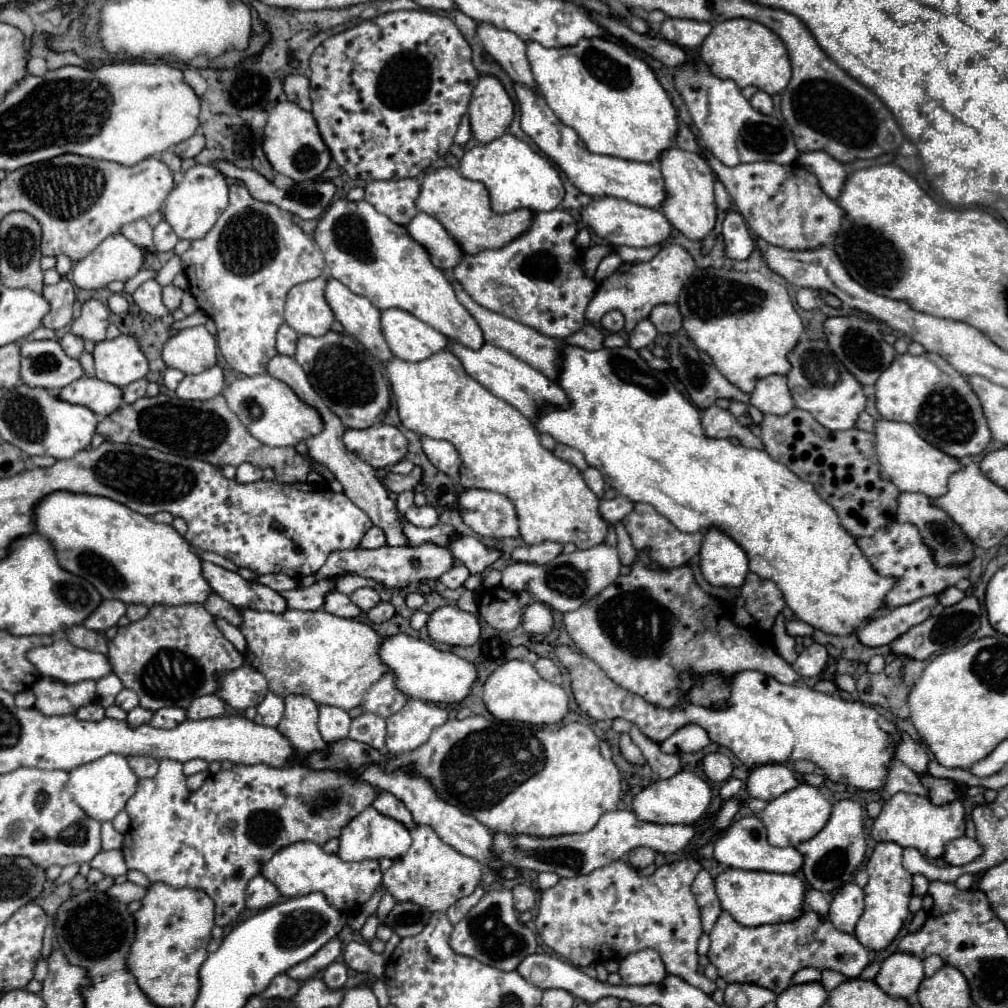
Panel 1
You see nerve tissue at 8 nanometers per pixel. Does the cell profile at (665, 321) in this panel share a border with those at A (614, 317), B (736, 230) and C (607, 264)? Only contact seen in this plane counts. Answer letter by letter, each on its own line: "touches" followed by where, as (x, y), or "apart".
A: apart
B: apart
C: apart

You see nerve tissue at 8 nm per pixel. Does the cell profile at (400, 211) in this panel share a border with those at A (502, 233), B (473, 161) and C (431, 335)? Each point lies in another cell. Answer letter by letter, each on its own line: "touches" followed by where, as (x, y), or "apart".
A: touches (418, 197)
B: apart
C: apart

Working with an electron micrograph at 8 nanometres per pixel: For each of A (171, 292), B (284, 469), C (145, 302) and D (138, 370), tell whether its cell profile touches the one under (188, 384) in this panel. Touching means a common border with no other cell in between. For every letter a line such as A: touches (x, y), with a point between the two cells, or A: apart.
A: apart
B: touches (195, 400)
C: apart
D: apart

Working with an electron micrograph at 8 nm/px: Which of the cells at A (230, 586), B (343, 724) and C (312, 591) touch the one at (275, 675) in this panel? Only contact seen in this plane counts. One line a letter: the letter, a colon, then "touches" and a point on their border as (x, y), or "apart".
A: touches (264, 611)
B: touches (334, 705)
C: touches (306, 610)

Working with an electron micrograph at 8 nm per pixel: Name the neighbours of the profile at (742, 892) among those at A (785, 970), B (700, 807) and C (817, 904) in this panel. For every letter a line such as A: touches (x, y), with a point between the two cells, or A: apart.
A: touches (764, 923)
B: apart
C: touches (804, 898)

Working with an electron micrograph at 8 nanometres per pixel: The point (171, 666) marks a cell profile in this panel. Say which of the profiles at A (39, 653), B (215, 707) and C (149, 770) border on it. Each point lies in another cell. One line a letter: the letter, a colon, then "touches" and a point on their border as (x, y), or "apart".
A: touches (109, 663)
B: touches (198, 697)
C: apart

